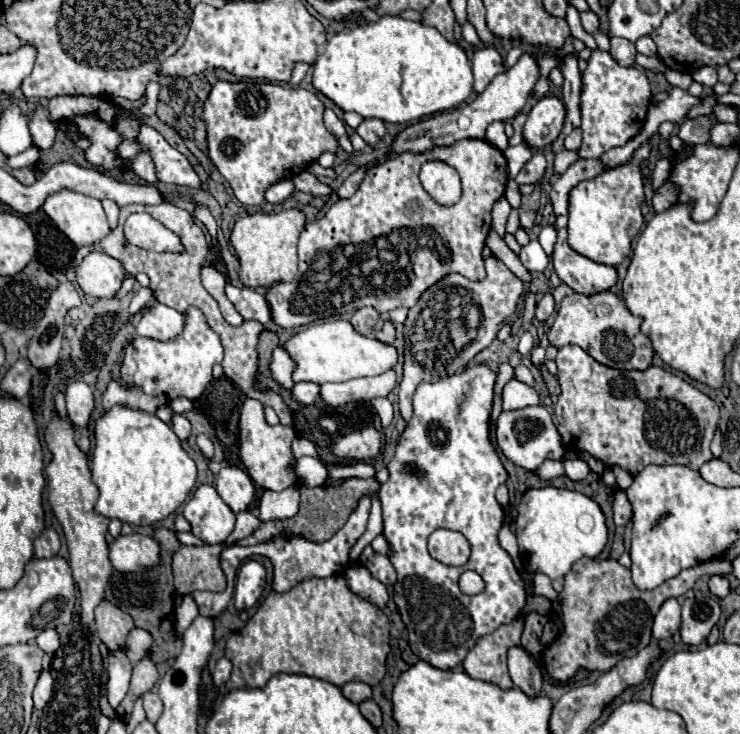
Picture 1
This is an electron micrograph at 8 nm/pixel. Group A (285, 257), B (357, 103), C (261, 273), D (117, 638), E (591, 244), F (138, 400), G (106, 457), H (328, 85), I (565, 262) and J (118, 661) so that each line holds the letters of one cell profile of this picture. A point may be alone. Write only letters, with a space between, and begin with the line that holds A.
A C
B H
D
E
F
G
I
J

